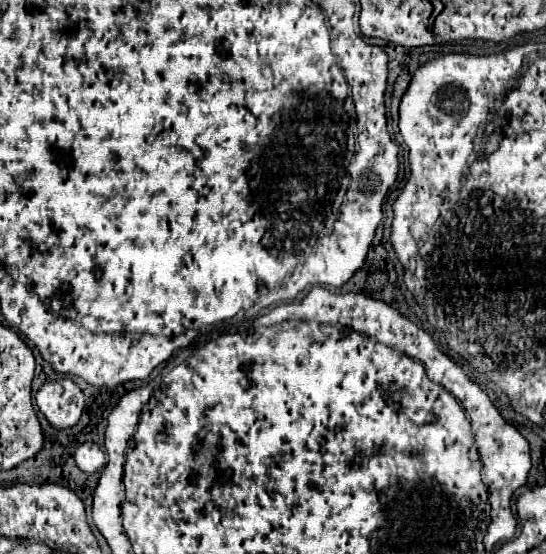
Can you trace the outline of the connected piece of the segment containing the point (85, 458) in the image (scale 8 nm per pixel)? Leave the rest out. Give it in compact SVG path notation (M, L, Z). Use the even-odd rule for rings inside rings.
M85 442L83 446L79 446L79 448L75 450L75 462L77 462L77 466L79 466L83 472L93 474L93 472L97 472L97 470L101 470L101 468L105 466L107 458L105 458L105 454L99 450L99 446L95 446L95 444L91 444L91 442Z

